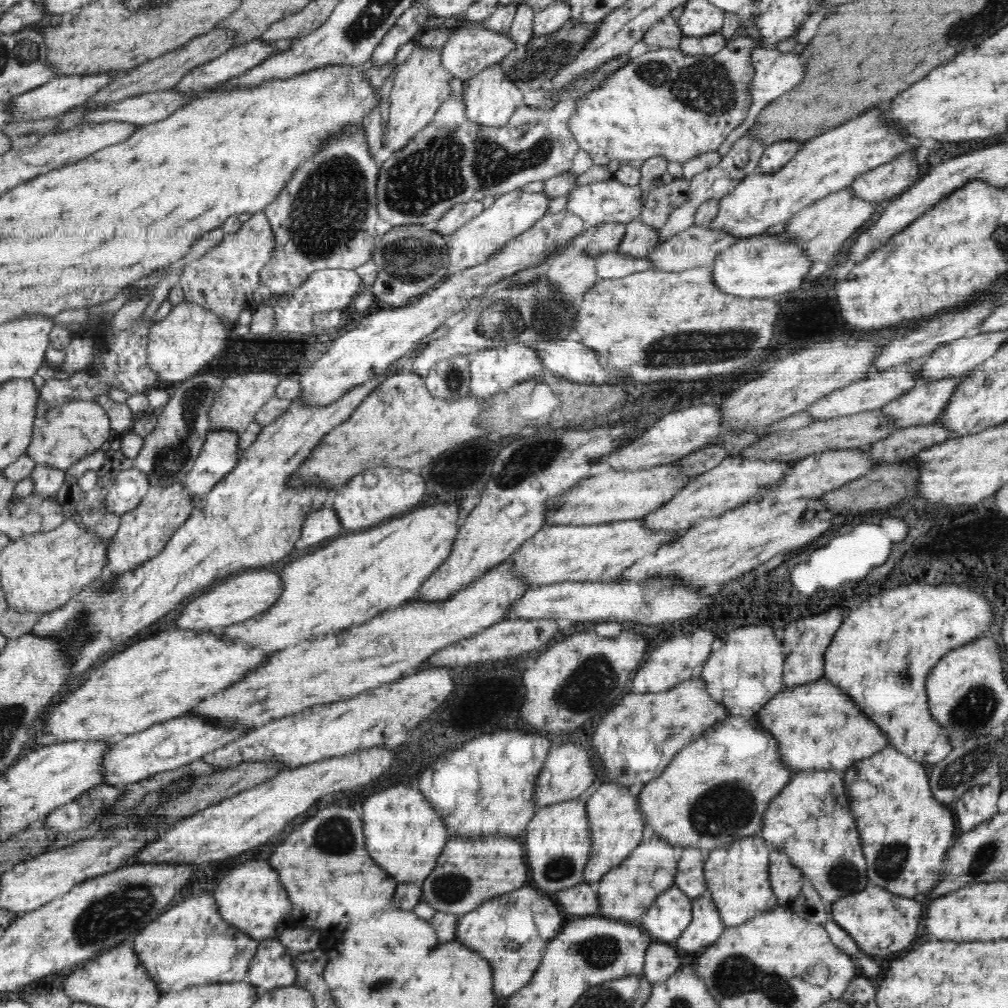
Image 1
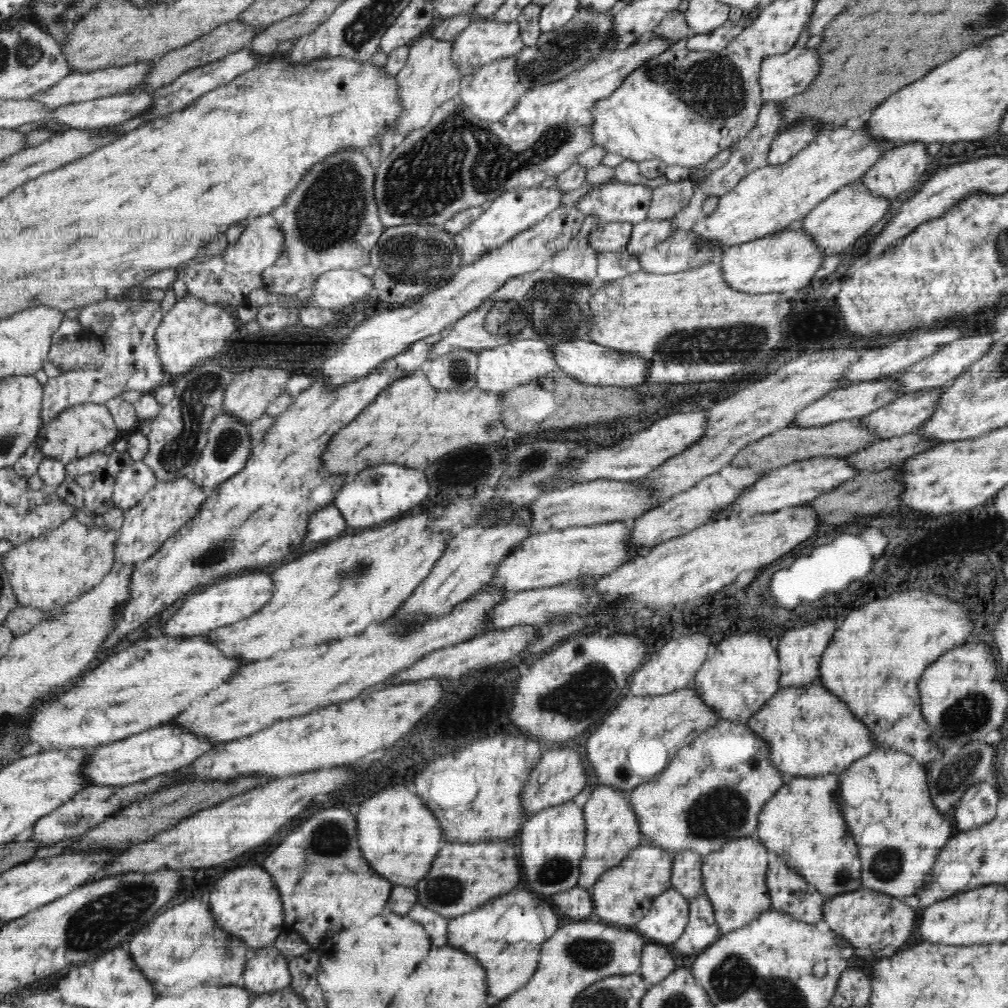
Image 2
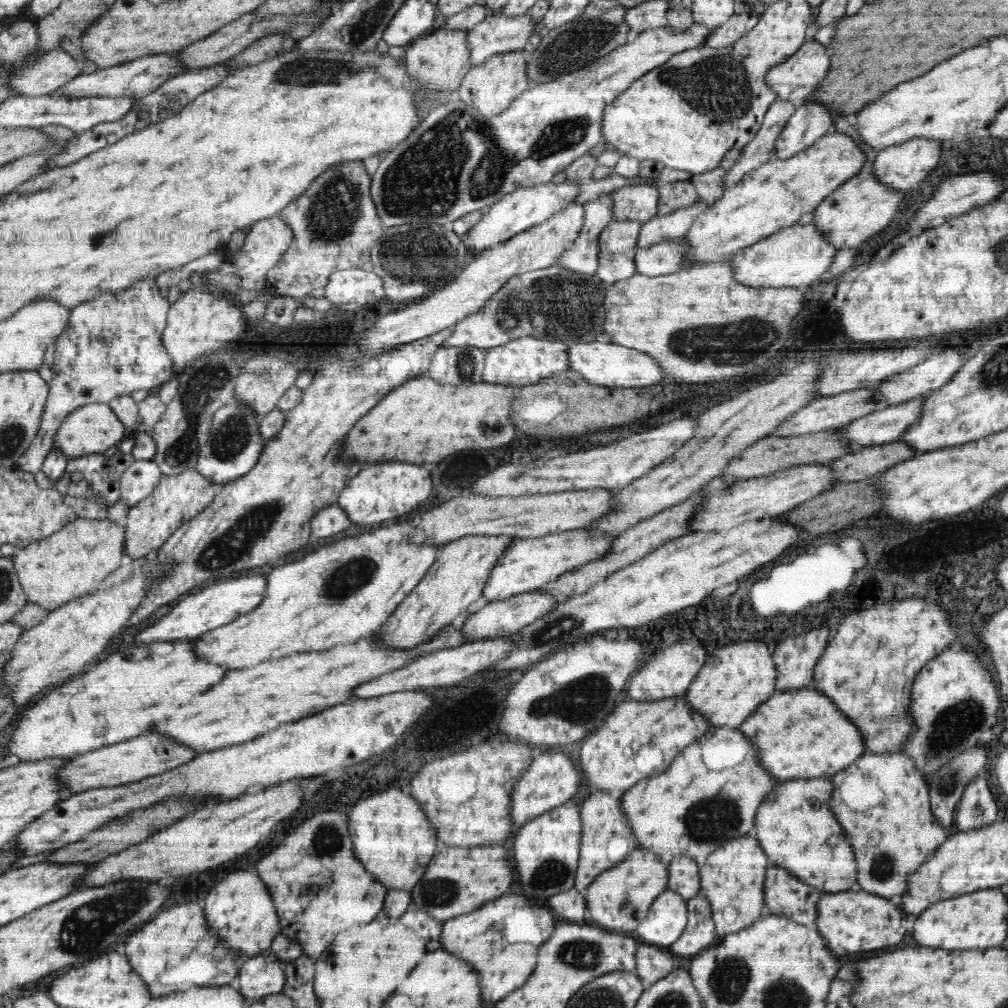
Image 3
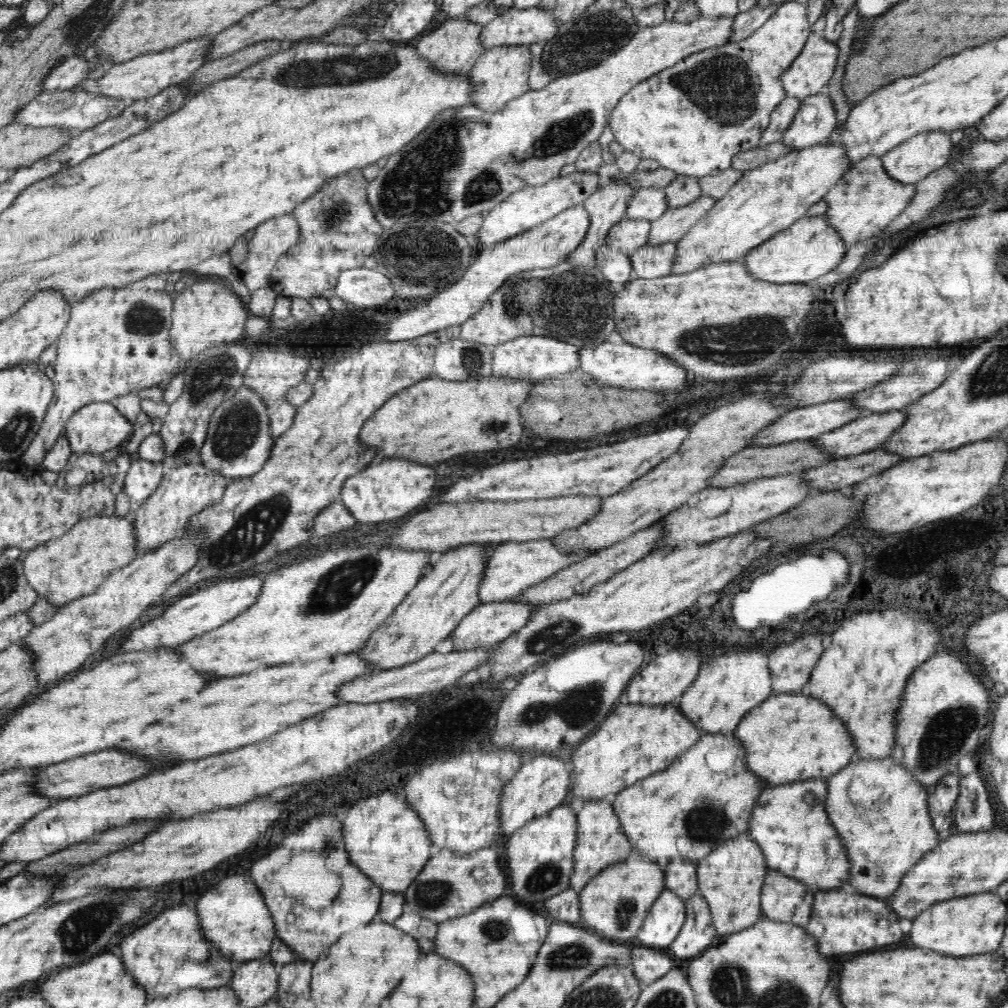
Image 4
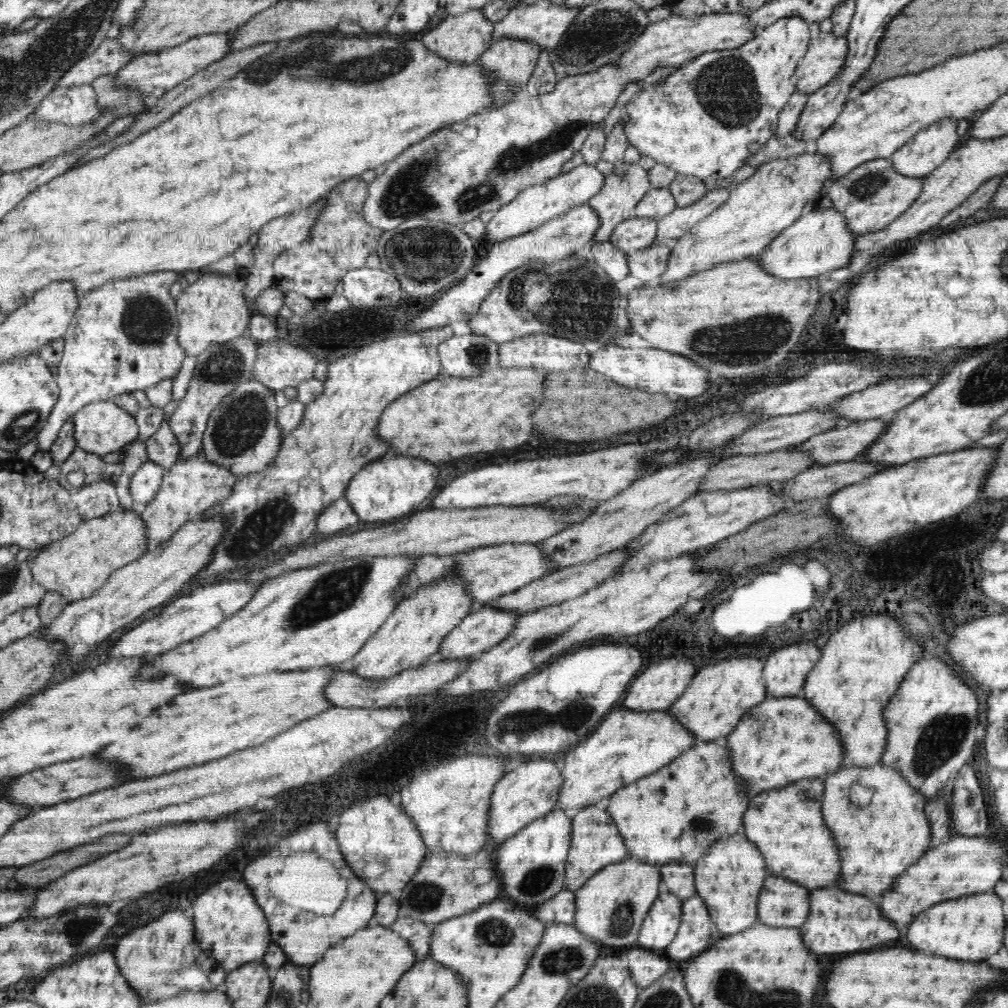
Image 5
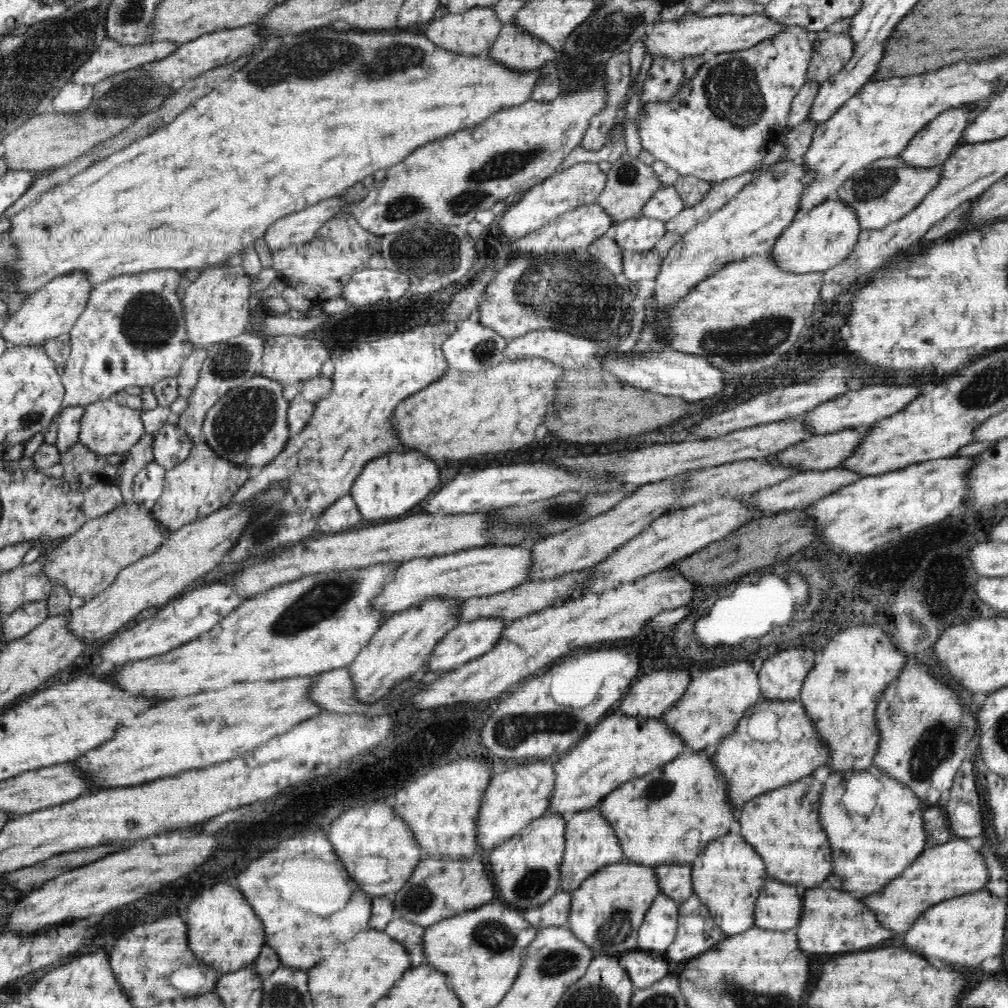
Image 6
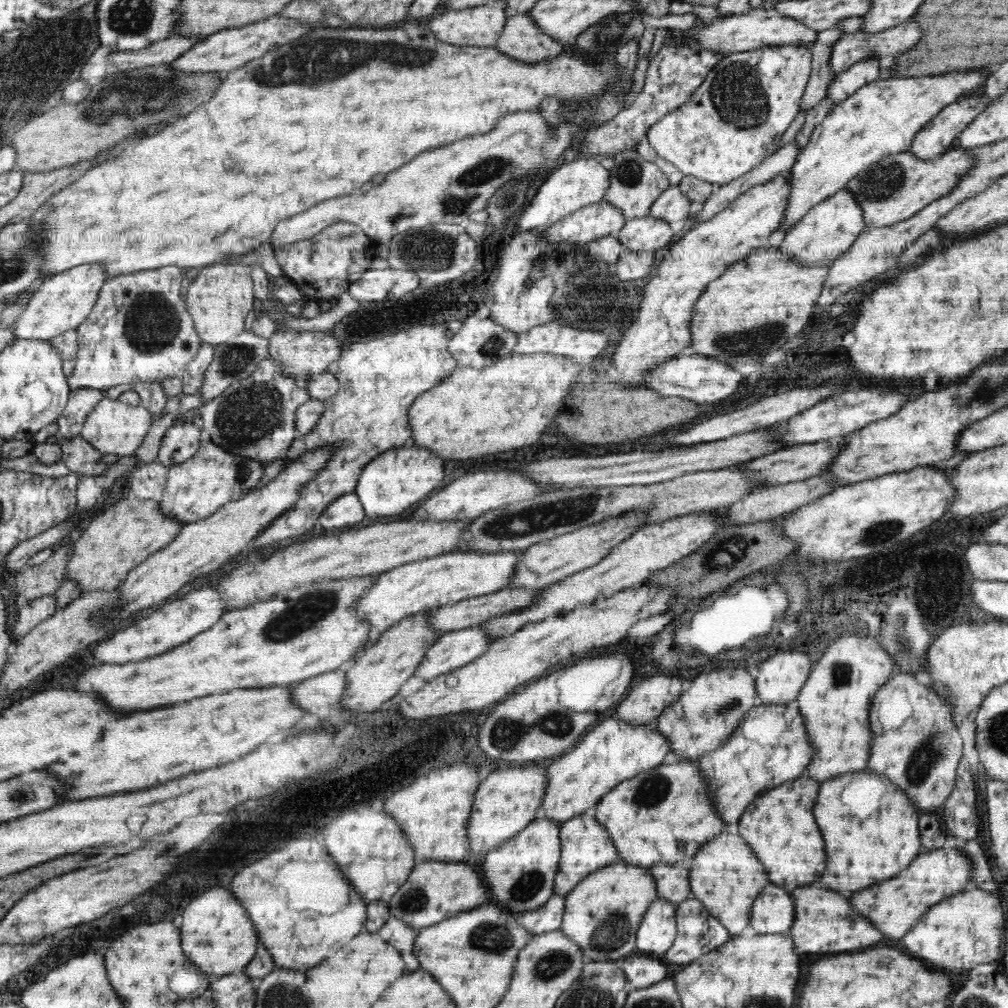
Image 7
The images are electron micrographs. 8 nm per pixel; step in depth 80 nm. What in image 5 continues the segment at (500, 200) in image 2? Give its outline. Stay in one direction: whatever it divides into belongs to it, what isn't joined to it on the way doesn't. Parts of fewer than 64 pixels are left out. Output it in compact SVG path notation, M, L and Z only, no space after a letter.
M582 163L567 173L560 173L544 184L526 187L510 202L503 204L495 211L493 218L485 224L483 238L499 243L533 231L548 220L569 211L570 208L587 203L590 198L598 194L604 181L605 177L596 165Z

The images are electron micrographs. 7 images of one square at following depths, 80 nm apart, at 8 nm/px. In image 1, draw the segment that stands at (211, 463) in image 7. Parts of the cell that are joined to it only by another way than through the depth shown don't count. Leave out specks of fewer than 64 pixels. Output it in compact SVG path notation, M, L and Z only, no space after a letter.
M183 483L150 487L140 505L120 515L119 528L107 542L106 574L126 574L138 569L162 552L167 540L190 518L198 499L184 491Z

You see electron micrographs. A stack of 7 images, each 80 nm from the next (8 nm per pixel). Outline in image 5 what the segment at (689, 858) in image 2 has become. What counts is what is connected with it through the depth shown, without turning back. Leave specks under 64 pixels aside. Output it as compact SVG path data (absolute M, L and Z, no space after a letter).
M674 862L659 867L661 886L685 901L697 894L694 882L694 867L688 863Z

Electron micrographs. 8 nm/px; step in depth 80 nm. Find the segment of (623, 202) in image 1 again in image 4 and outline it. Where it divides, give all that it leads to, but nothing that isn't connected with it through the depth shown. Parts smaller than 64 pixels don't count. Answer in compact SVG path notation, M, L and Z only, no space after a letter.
M637 188L627 202L625 218L656 220L668 210L664 189Z

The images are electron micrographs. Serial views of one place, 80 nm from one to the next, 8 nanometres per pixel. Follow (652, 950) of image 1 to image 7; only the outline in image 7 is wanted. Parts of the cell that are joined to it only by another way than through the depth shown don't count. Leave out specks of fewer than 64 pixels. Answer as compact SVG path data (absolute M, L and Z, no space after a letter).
M627 956L618 961L624 972L629 990L648 988L668 976L665 962L650 956Z

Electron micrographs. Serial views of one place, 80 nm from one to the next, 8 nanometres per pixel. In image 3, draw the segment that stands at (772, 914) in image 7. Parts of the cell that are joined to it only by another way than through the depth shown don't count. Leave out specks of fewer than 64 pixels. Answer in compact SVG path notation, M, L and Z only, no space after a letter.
M778 866L767 868L764 886L766 913L786 917L812 926L816 922L816 904L822 892Z

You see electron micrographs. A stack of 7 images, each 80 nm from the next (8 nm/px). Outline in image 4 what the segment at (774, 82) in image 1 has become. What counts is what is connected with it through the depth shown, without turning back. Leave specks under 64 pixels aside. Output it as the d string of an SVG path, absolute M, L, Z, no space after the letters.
M812 32L802 52L794 59L788 70L782 74L782 86L786 97L794 97L803 101L809 96L824 92L829 80L832 78L837 63L838 46L825 39L824 34Z

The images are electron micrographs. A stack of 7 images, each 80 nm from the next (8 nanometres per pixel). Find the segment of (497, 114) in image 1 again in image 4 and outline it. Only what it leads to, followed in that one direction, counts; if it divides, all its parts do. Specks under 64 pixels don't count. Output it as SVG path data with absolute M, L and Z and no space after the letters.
M528 45L497 47L484 50L476 64L469 73L472 91L469 92L471 102L486 112L498 112L502 110L510 100L514 100L522 93L528 92L529 74L532 61L537 57Z

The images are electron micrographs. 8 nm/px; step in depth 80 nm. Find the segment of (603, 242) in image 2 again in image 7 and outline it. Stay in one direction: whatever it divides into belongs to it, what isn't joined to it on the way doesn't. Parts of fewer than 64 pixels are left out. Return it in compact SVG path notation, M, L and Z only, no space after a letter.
M648 214L642 218L628 219L619 230L622 246L633 251L654 253L658 248L672 244L669 223Z

